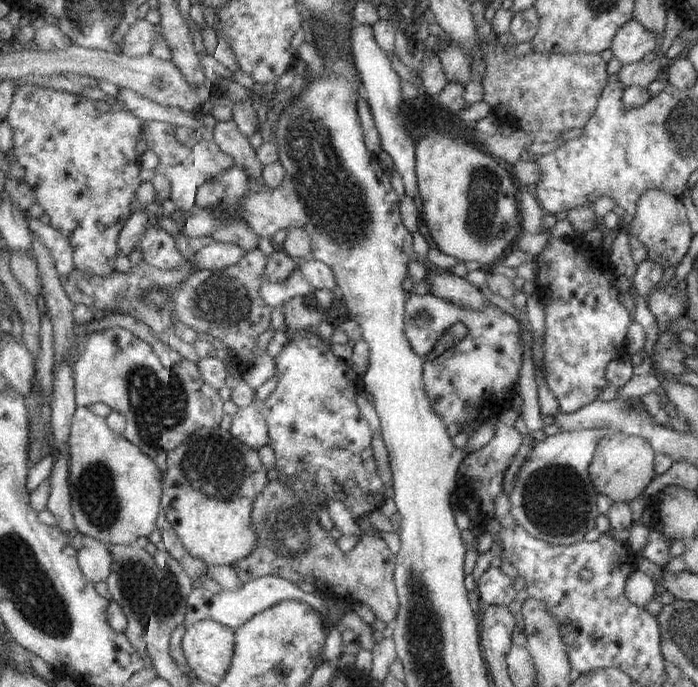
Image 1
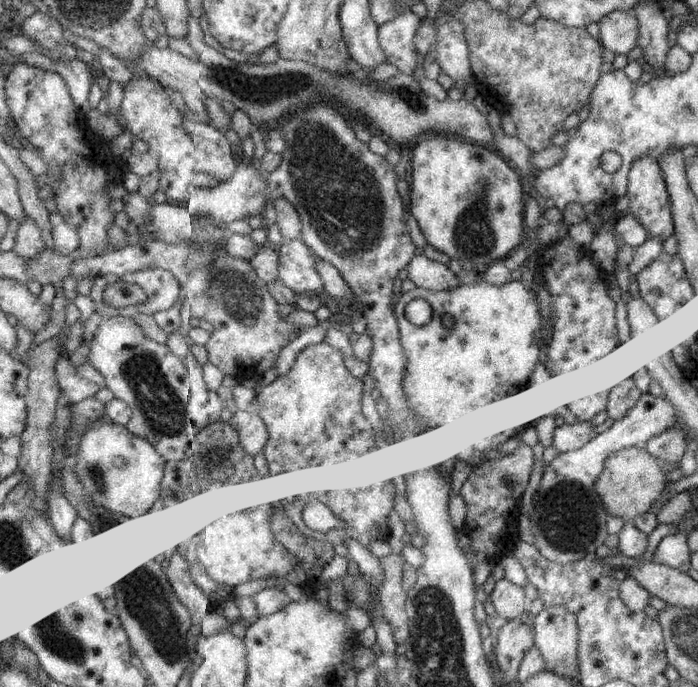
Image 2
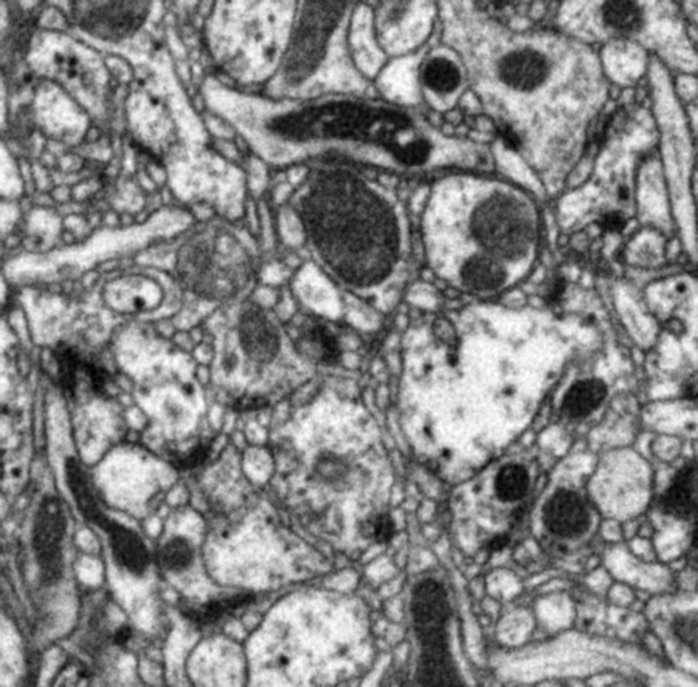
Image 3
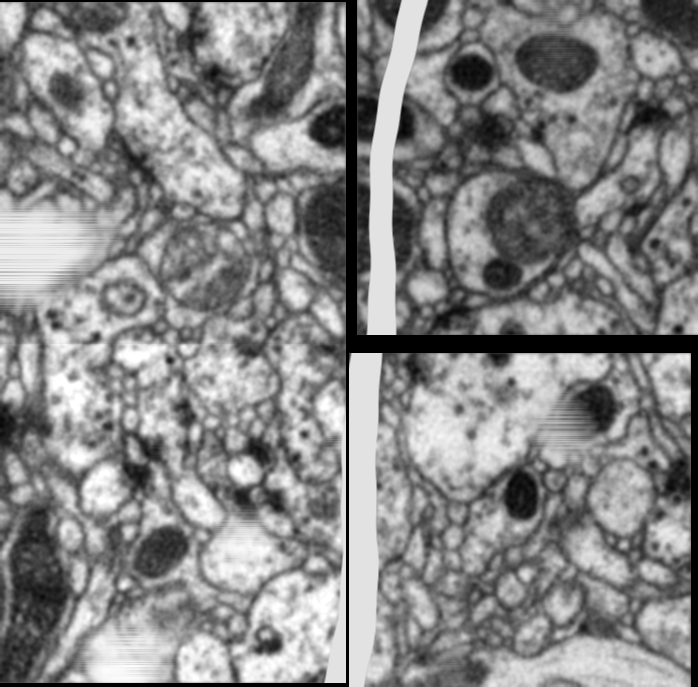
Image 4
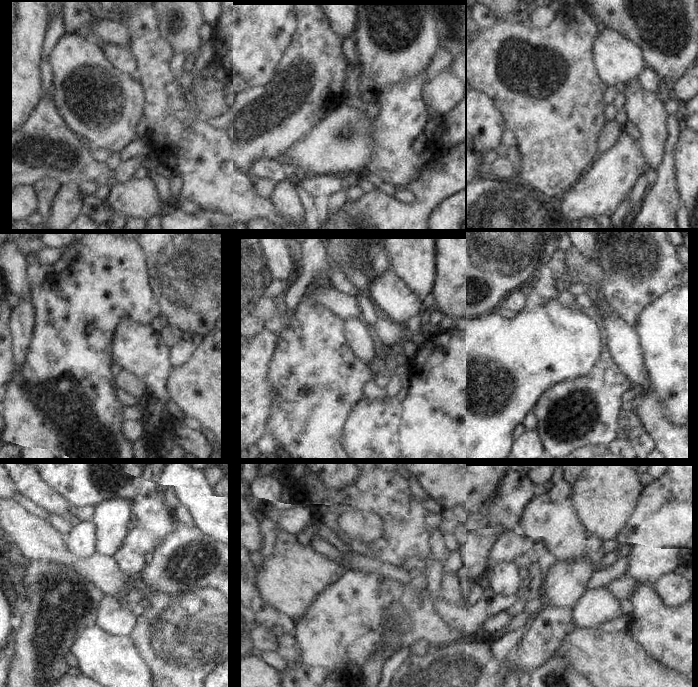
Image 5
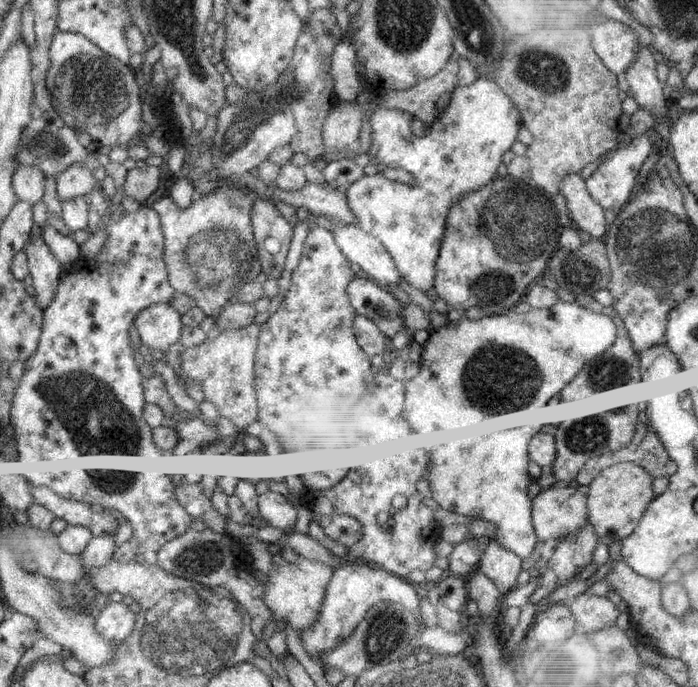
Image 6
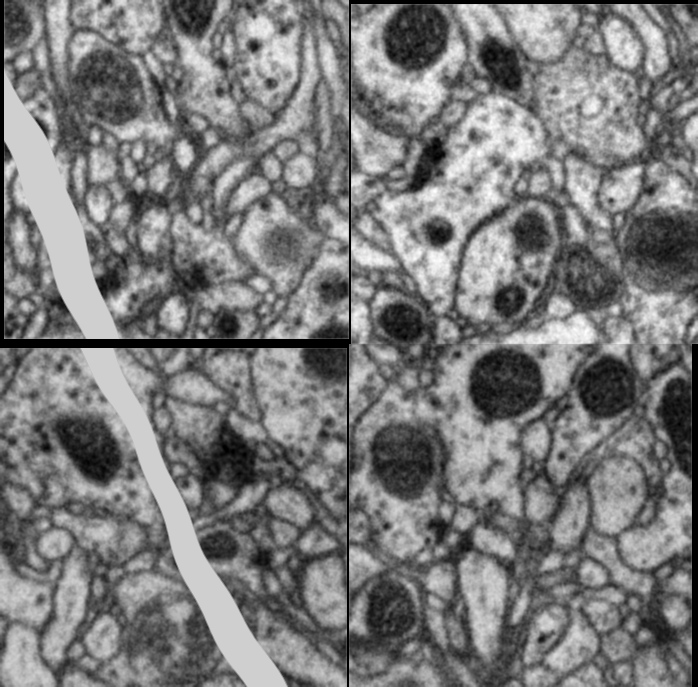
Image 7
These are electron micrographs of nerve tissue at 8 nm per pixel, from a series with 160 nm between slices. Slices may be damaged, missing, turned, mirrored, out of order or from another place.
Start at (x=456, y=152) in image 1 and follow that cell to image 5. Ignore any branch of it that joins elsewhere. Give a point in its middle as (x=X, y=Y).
(x=476, y=243)

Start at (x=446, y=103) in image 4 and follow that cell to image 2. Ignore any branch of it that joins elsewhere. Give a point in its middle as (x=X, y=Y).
(x=396, y=37)

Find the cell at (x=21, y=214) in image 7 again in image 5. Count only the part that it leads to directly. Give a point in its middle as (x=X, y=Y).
(x=24, y=316)

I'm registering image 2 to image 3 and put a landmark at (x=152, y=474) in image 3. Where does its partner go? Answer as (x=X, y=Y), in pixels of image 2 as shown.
(x=145, y=469)

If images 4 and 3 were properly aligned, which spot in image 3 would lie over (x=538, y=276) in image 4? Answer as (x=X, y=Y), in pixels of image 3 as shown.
(x=525, y=284)

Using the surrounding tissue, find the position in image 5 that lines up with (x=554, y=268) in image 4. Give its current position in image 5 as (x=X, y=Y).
(x=524, y=277)

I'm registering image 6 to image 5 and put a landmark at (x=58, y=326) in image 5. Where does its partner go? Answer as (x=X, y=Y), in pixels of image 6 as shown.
(x=77, y=313)

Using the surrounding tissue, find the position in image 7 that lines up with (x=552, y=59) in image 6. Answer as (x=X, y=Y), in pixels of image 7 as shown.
(x=568, y=66)

